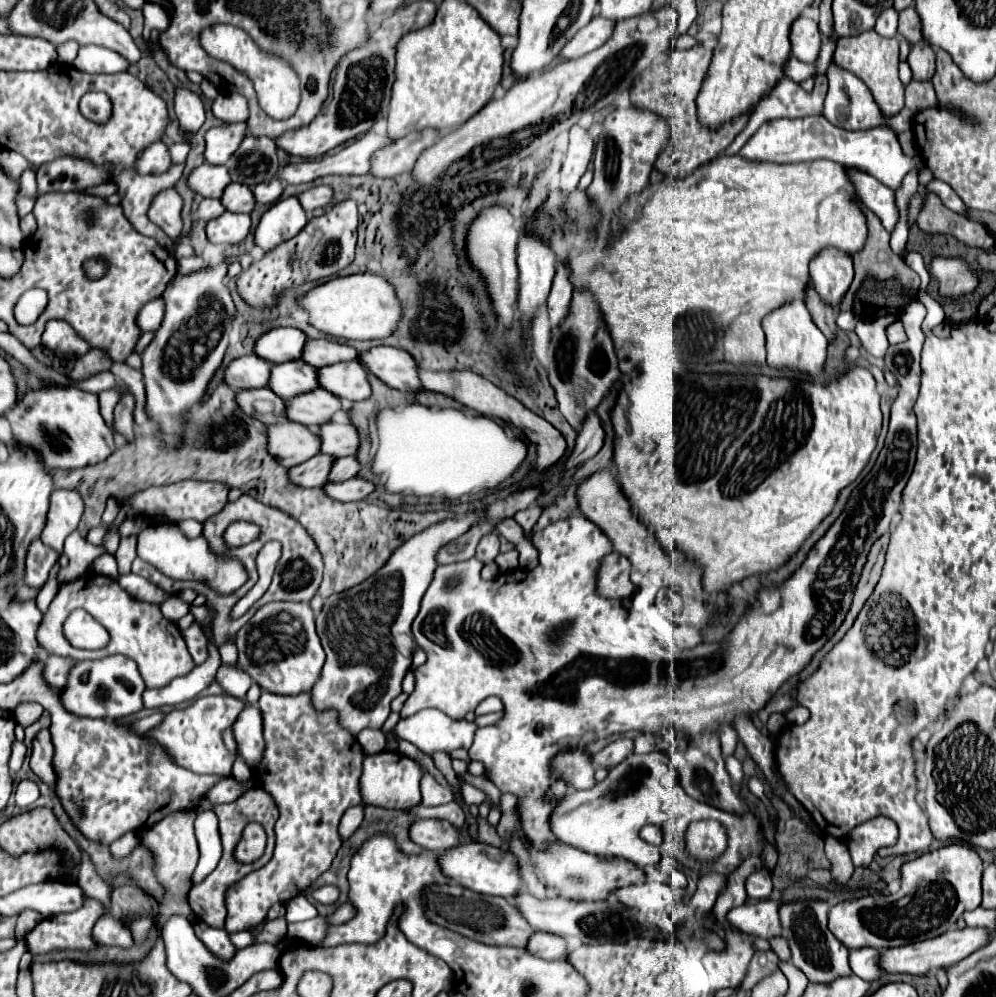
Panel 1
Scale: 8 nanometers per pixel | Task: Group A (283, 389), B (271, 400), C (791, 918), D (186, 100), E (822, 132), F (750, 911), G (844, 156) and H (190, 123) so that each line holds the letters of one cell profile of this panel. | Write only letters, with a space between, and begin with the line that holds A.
A
B
C
D H
E G
F

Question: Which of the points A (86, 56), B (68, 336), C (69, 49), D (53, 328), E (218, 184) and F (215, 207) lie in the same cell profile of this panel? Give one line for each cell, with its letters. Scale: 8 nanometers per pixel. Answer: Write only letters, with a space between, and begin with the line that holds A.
A
B D
C
E
F

